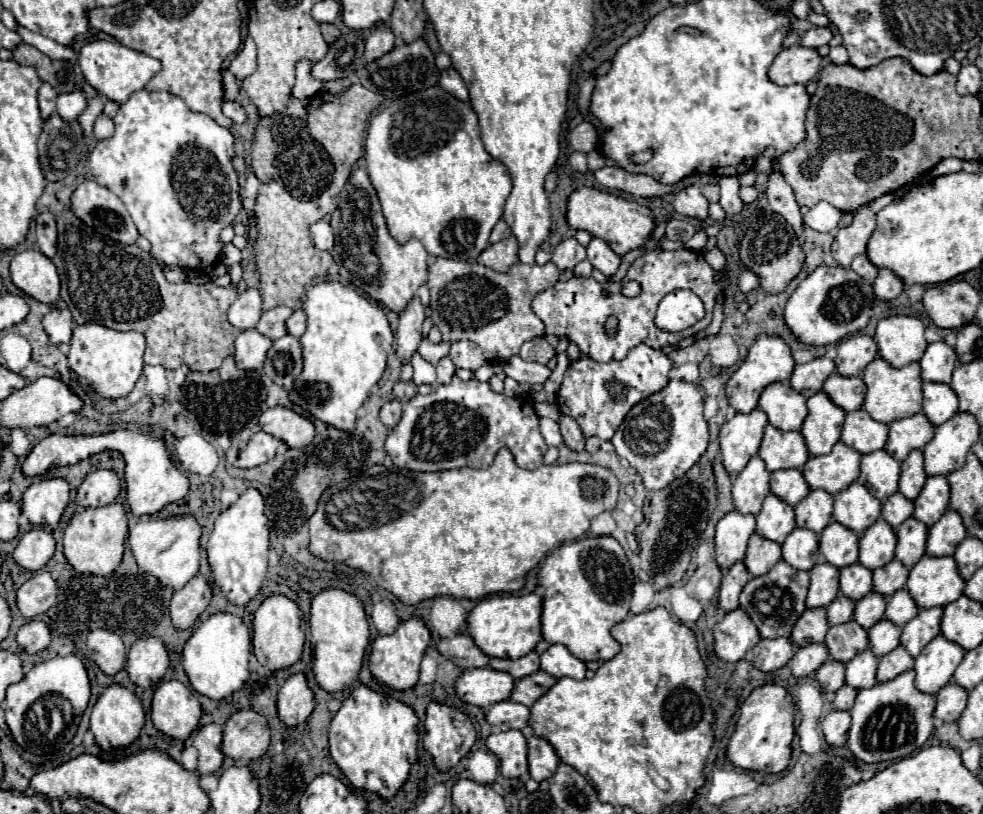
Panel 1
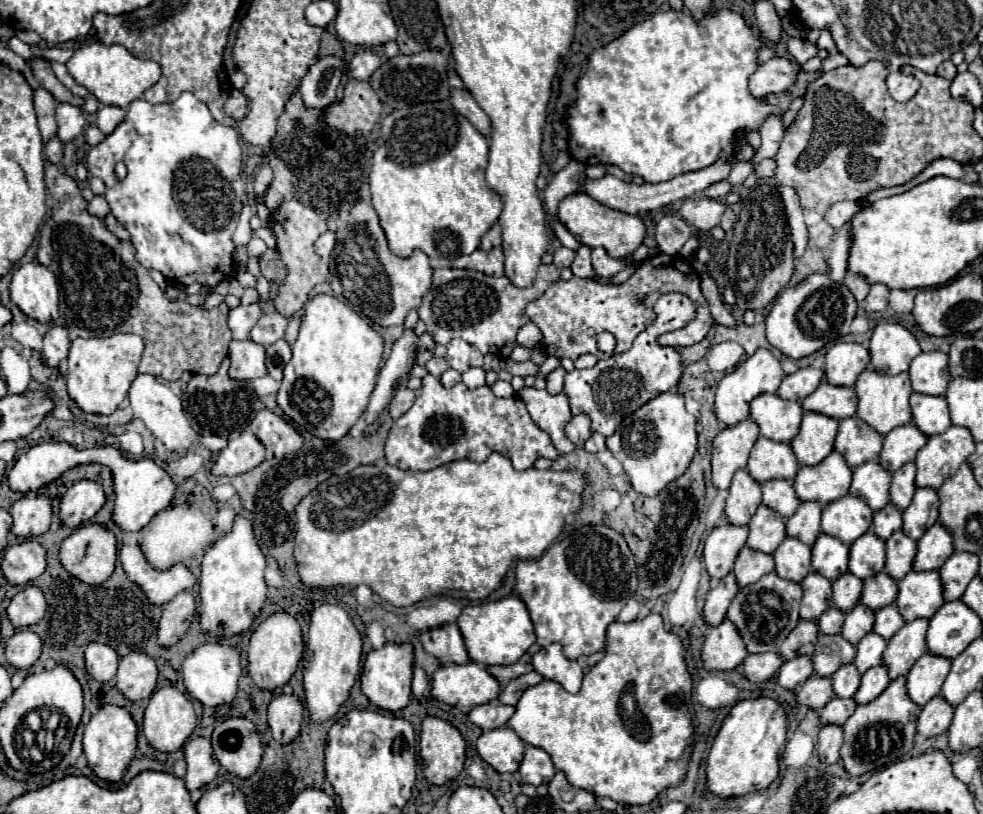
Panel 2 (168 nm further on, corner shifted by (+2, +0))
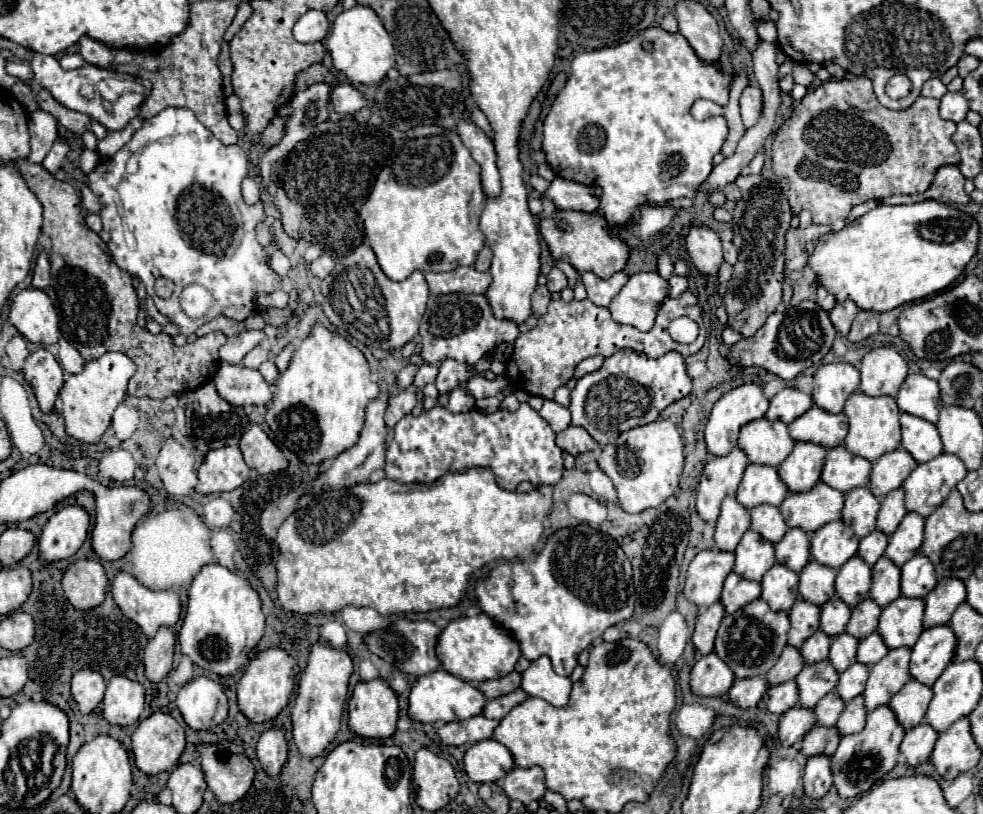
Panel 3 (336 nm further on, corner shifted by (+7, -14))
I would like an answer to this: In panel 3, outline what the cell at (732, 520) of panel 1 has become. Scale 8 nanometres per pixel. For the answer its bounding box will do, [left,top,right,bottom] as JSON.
[685,548,735,610]

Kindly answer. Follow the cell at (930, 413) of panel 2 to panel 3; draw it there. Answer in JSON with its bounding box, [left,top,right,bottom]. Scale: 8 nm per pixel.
[901,412,943,462]

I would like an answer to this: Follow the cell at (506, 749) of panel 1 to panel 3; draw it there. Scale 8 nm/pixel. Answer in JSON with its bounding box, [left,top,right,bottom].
[463,738,515,784]

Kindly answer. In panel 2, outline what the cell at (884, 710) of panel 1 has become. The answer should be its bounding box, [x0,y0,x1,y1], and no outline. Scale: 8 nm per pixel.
[840,678,920,776]

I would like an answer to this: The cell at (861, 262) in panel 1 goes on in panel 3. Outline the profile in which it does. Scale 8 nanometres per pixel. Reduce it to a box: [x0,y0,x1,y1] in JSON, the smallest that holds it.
[829,300,859,336]

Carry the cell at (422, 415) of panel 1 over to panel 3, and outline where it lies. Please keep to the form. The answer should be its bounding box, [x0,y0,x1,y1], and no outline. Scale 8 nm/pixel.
[385,402,563,490]

